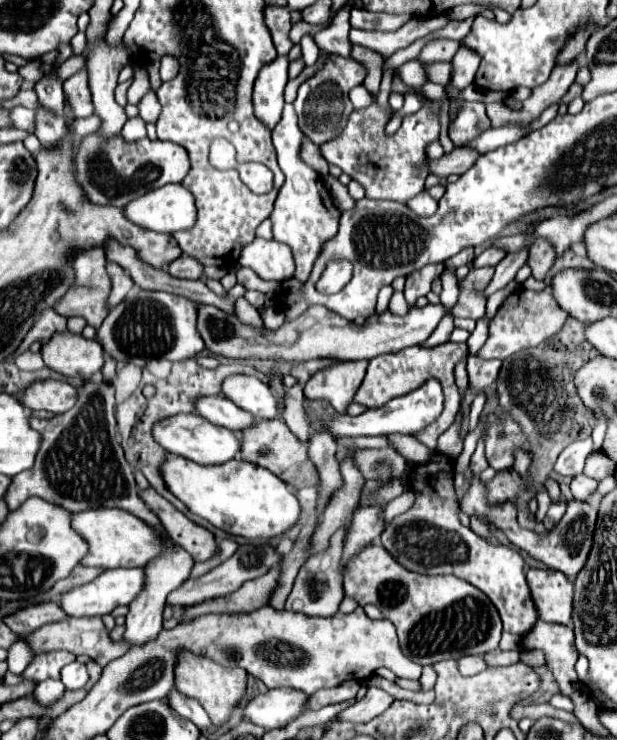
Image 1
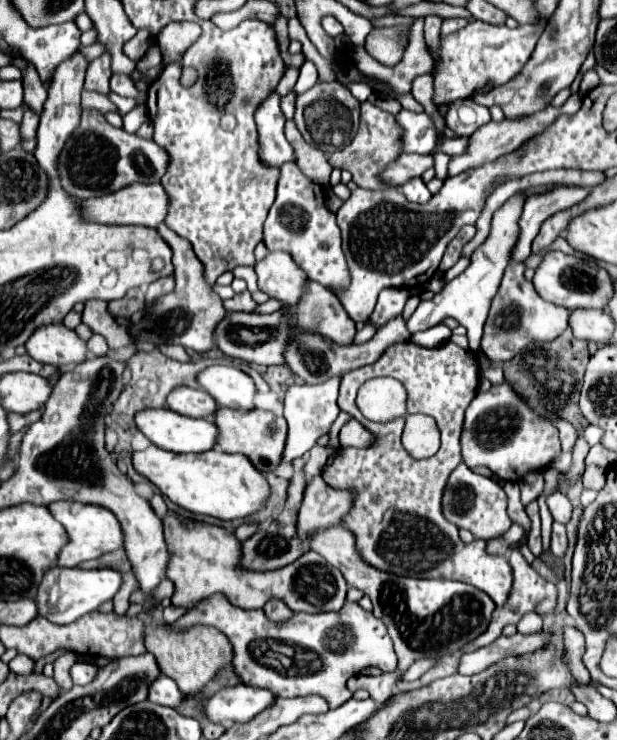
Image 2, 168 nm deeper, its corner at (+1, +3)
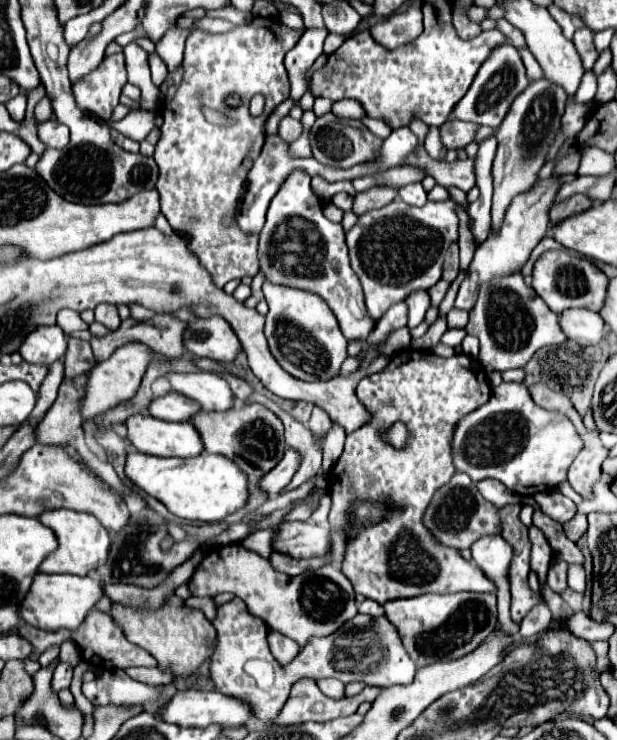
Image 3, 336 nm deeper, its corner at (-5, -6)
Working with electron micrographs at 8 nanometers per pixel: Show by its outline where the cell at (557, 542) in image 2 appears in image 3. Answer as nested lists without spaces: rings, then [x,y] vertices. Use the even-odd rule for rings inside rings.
[[[580,565],[568,567],[568,585],[570,585],[570,589],[574,589],[578,593],[586,591],[586,575],[584,575],[584,569]]]

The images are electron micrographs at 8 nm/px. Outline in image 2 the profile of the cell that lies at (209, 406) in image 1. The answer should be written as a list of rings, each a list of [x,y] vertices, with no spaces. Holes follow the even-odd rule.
[[[190,386],[176,388],[166,402],[170,410],[186,414],[190,418],[214,418],[218,410],[218,402],[212,396],[208,396],[204,390]]]

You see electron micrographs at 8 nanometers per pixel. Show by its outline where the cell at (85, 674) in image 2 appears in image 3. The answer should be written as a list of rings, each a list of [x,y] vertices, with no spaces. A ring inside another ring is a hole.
[[[124,669],[104,671],[100,679],[82,683],[82,693],[92,705],[148,705],[160,697],[162,689],[130,679]]]

